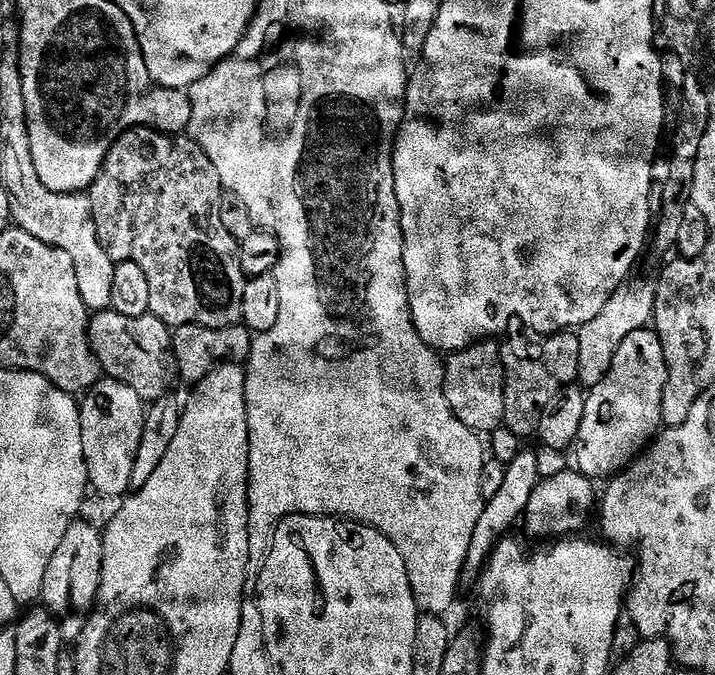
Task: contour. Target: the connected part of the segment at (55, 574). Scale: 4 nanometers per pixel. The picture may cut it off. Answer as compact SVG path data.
M73 522L68 525L66 534L50 558L42 589L43 599L48 599L47 607L53 613L68 612L79 604L95 605L100 590L100 571L104 565L104 538L101 529L92 524Z

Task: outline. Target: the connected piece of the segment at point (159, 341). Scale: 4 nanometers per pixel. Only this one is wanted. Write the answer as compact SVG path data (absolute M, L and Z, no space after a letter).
M112 309L95 313L89 321L89 340L103 375L130 386L141 403L153 404L162 399L179 379L171 327L152 313L142 317L124 316Z

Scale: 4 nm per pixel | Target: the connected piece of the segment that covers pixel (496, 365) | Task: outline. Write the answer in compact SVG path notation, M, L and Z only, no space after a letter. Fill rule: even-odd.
M477 341L445 359L443 390L451 412L477 435L486 436L503 427L505 418L505 374L497 341Z

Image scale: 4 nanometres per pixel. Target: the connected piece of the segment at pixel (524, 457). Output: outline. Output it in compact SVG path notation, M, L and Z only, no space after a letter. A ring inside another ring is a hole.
M522 448L513 462L505 467L502 487L495 494L494 498L485 503L485 508L478 518L474 528L473 537L470 540L470 547L466 554L466 562L463 566L461 583L475 585L479 581L480 573L492 556L493 550L505 539L515 524L518 524L523 517L524 510L530 502L530 498L539 484L541 476L538 472L537 451Z

